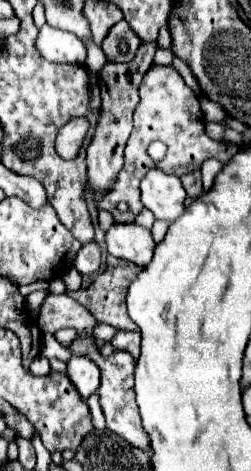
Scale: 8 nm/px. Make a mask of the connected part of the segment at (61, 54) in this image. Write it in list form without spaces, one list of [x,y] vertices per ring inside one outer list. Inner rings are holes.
[[[44,24],[39,29],[35,47],[51,62],[85,62],[87,48],[75,35]]]

